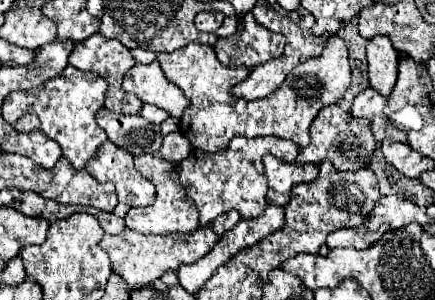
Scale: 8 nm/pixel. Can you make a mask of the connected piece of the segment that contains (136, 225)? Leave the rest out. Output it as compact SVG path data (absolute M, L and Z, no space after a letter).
M142 153L134 159L136 169L146 177L152 179L156 187L156 199L152 205L142 207L142 209L130 209L126 215L126 227L136 231L136 233L172 233L172 231L196 231L198 229L198 213L196 207L192 205L192 199L186 197L184 187L178 181L178 165L168 163L160 157Z

